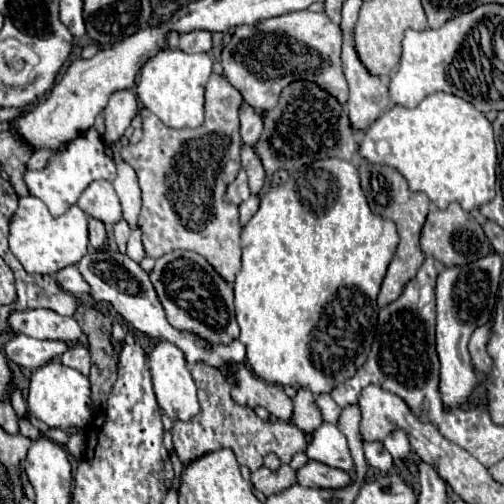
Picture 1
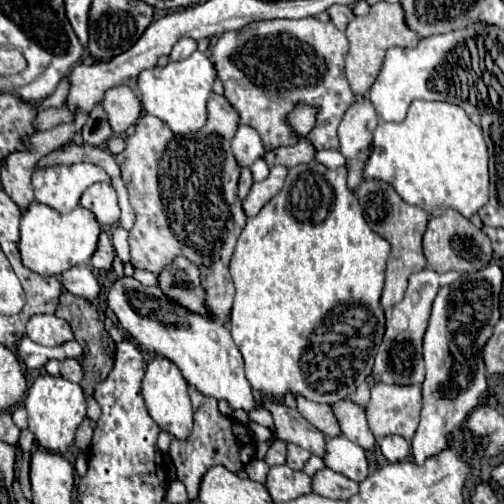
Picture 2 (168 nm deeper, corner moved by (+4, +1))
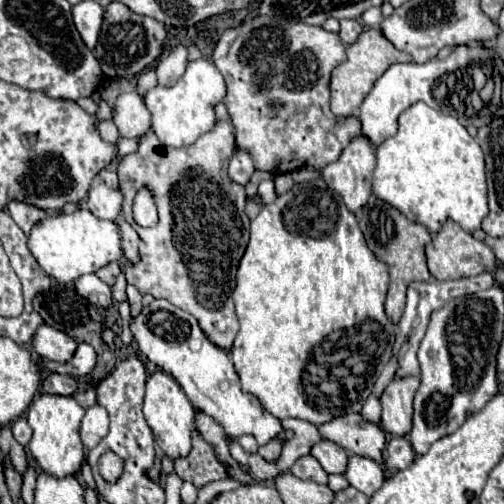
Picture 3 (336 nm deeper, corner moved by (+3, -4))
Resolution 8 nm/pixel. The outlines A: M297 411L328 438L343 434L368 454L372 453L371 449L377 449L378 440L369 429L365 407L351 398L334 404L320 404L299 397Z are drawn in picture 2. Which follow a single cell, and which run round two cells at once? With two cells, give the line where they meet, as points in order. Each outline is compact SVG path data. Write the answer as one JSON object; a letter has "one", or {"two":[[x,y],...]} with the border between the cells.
{"A":{"two":[[332,404],[334,415],[342,433]]}}

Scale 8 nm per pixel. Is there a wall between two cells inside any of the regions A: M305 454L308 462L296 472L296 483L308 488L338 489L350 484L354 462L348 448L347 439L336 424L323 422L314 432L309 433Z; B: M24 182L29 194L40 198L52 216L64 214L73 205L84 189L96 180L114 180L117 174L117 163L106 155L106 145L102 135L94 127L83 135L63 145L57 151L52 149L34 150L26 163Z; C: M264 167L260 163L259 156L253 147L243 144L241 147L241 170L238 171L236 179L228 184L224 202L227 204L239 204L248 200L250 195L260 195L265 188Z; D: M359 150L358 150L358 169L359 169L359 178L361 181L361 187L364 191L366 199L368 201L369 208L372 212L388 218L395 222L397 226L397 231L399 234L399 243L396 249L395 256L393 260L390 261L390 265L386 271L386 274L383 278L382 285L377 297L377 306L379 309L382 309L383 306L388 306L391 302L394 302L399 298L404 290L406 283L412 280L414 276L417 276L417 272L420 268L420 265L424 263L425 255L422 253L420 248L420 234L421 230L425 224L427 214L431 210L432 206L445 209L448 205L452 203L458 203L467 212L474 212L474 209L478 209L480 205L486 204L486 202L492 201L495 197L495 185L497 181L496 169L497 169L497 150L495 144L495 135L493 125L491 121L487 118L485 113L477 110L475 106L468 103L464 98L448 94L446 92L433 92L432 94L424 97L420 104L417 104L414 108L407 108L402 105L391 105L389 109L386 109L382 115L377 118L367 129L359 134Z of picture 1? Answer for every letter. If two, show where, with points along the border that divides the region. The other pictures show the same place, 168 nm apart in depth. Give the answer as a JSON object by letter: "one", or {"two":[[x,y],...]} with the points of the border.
{"A":{"two":[[308,459],[315,459],[327,465],[351,472]]},"B":{"two":[[55,151],[46,161],[44,167],[27,171]]},"C":{"two":[[241,169],[246,174],[248,191],[251,194]]},"D":{"two":[[358,158],[394,167],[407,185],[414,191],[421,191],[432,205]]}}

